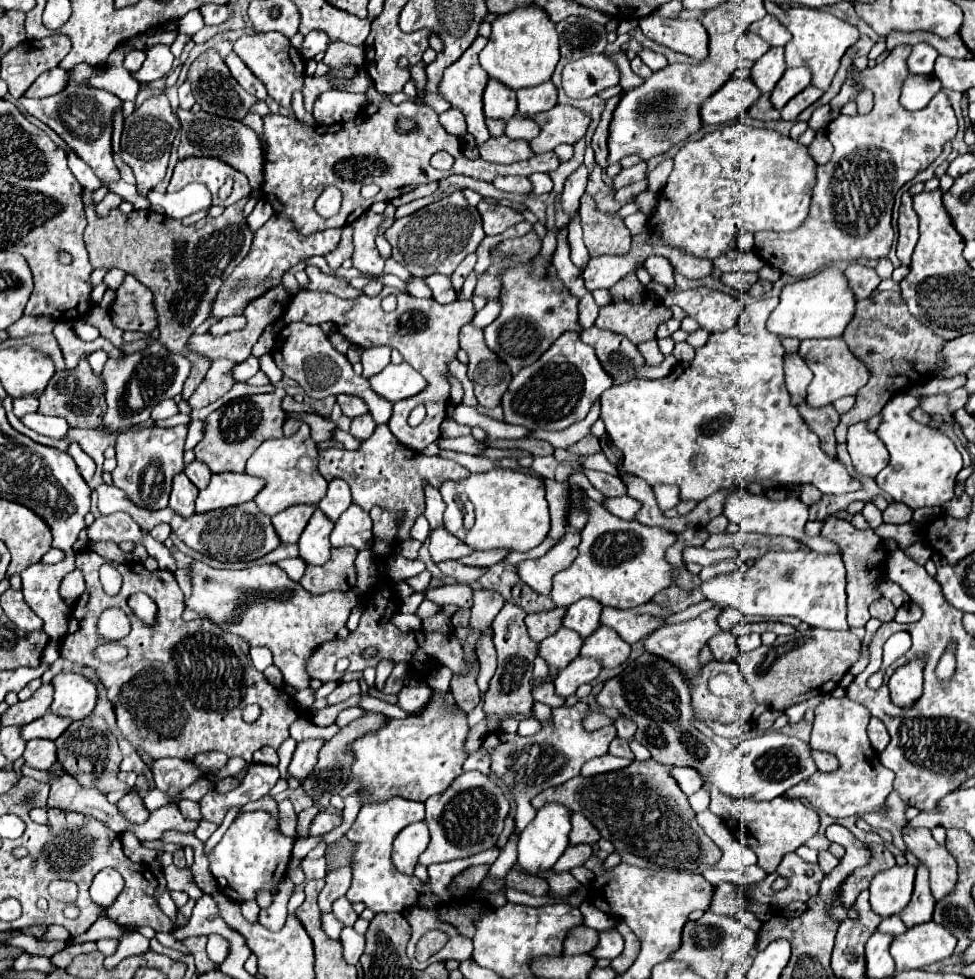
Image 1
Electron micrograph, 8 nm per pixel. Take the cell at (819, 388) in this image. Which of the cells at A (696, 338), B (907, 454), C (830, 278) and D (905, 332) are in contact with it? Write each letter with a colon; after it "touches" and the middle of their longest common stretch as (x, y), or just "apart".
A: apart
B: apart
C: touches (821, 338)
D: touches (859, 359)

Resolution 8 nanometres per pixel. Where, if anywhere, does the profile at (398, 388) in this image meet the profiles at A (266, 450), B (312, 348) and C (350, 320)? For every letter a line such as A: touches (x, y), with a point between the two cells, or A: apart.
A: apart
B: touches (377, 393)
C: touches (422, 376)

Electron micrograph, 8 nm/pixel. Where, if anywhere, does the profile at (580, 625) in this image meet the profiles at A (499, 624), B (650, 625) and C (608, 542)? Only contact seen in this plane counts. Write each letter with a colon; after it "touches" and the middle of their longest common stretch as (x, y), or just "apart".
A: apart
B: touches (600, 614)
C: touches (587, 597)

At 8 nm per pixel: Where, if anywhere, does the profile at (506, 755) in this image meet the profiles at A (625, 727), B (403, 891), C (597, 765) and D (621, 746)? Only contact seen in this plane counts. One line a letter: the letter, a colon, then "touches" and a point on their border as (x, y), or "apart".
A: touches (616, 728)
B: touches (496, 857)
C: touches (590, 759)
D: touches (610, 743)

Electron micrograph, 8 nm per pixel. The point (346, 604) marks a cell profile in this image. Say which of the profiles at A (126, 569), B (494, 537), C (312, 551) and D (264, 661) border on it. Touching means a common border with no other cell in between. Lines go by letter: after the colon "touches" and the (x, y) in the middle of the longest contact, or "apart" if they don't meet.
A: touches (228, 631)
B: apart
C: apart
D: touches (265, 647)

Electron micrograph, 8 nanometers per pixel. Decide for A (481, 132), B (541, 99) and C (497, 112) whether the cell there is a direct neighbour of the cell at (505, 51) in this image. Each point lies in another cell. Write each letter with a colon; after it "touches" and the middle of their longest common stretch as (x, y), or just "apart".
A: touches (479, 60)
B: touches (533, 85)
C: touches (503, 83)

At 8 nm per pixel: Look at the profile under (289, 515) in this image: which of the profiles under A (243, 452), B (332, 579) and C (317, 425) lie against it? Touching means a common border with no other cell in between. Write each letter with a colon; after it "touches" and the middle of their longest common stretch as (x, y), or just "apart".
A: apart
B: apart
C: apart

